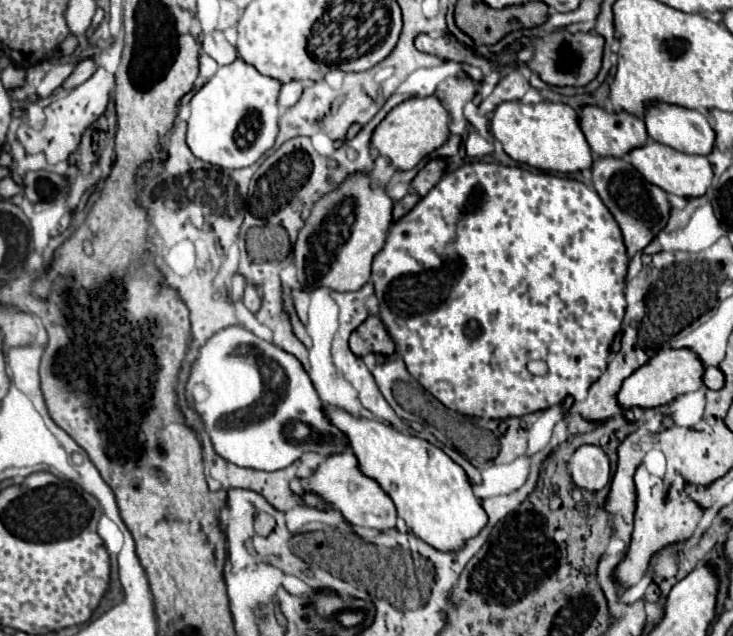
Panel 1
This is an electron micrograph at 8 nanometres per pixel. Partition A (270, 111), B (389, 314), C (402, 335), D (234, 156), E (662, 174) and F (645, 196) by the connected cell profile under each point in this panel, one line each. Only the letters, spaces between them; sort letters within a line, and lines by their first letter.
A D
B C
E
F

